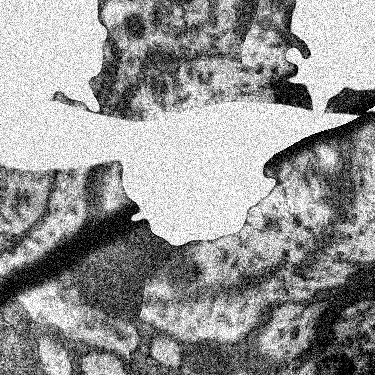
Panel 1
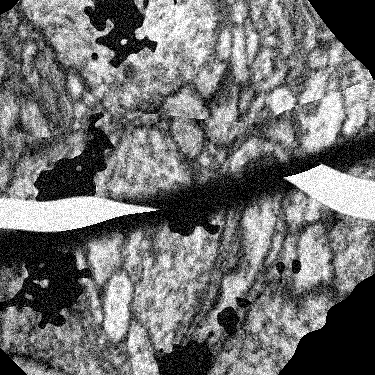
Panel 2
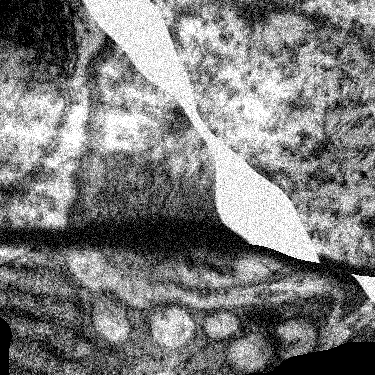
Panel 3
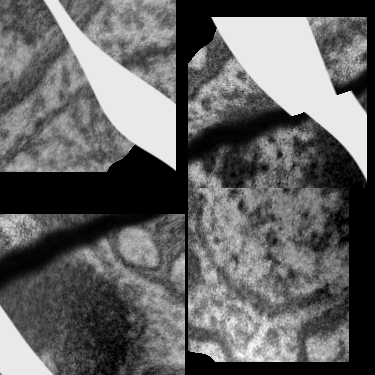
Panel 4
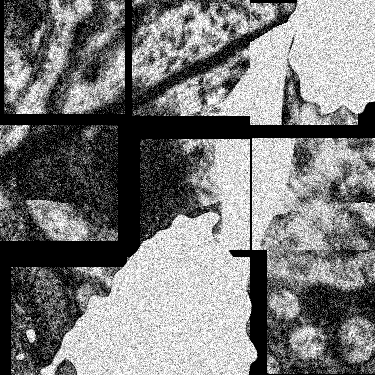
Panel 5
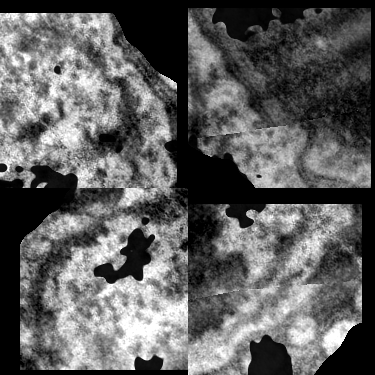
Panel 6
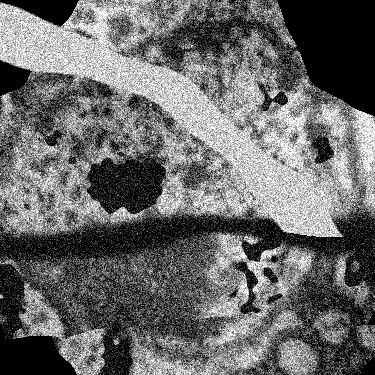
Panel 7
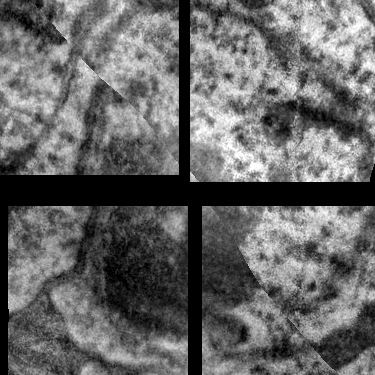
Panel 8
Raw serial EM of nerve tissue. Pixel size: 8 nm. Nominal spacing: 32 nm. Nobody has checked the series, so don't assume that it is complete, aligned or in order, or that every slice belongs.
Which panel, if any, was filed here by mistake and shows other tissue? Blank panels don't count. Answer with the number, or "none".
2

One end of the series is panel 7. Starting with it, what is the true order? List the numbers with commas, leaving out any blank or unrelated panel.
7, 3, 6, 5, 8, 4, 1

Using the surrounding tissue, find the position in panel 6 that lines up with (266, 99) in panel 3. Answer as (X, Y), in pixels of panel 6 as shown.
(154, 280)

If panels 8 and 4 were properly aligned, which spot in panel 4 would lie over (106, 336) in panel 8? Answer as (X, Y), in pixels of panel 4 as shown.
(154, 305)

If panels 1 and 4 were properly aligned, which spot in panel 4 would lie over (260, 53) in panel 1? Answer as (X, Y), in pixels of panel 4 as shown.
(220, 209)

